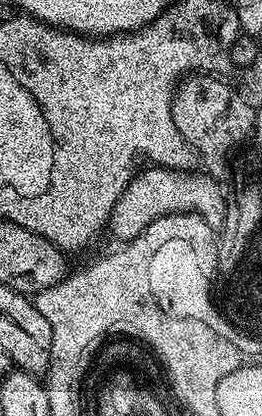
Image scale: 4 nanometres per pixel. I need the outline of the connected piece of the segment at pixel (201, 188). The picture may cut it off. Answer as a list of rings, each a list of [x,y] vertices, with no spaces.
[[[157,164],[146,169],[150,170],[139,169],[130,179],[110,213],[108,234],[110,230],[118,244],[132,242],[148,228],[148,224],[152,224],[152,220],[160,220],[169,214],[198,214],[209,226],[219,228],[222,225],[226,198],[213,176],[193,169],[170,170]]]

